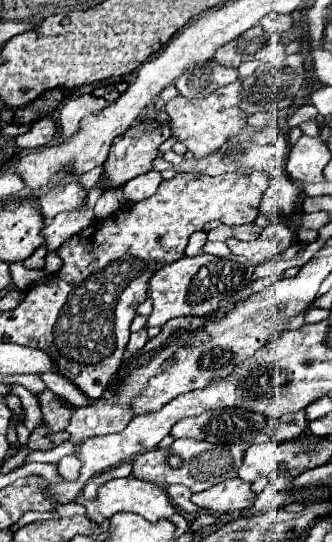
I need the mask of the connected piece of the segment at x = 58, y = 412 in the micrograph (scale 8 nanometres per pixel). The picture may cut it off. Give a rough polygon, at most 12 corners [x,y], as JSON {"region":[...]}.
{"region":[[52,391],[40,395],[44,423],[62,431],[76,407]]}

